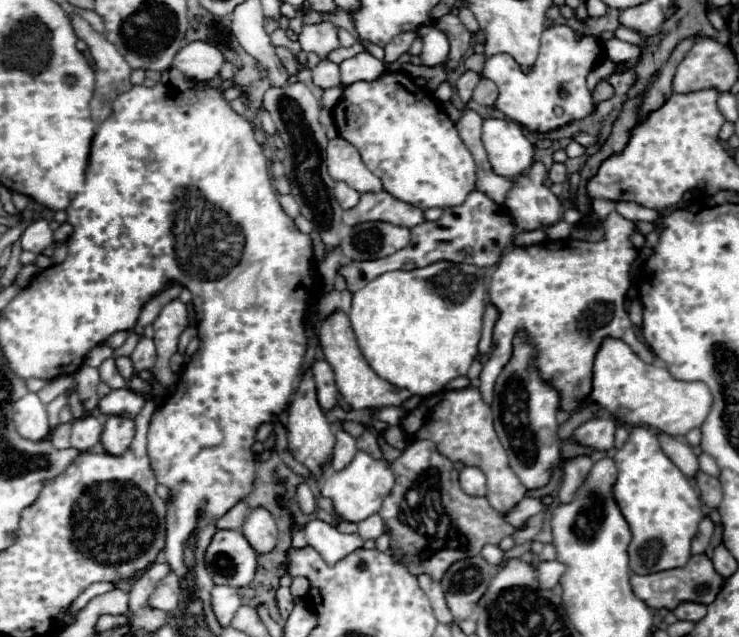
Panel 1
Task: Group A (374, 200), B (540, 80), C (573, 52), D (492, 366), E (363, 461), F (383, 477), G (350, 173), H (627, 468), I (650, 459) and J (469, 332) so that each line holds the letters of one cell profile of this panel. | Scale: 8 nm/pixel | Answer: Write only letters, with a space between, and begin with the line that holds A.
A
B C
D
E F
G
H I
J

